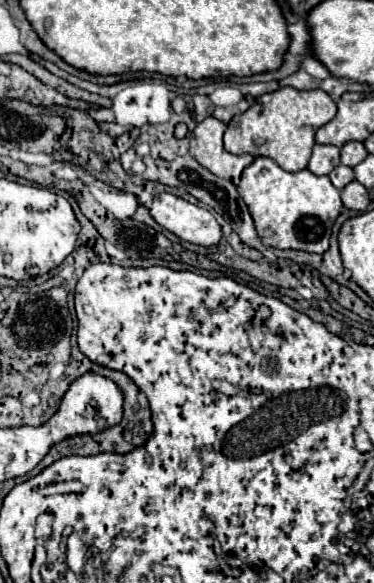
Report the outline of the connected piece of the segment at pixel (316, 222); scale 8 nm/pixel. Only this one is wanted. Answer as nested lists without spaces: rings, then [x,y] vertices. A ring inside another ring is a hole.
[[[256,158],[244,172],[238,185],[256,232],[266,246],[294,248],[322,254],[328,250],[332,224],[340,214],[340,192],[328,176],[316,176],[310,170],[286,172],[270,158]]]

